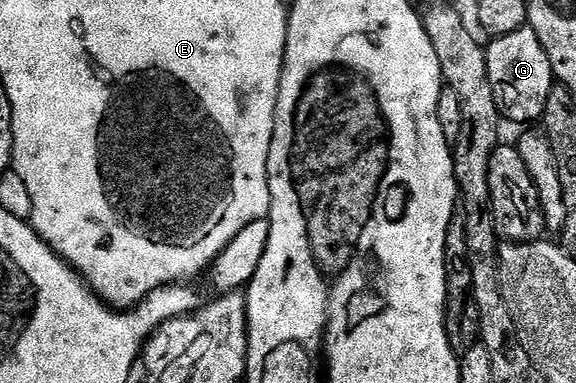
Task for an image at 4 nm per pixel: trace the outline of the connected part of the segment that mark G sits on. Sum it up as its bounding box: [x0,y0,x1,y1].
[485,26,553,124]

